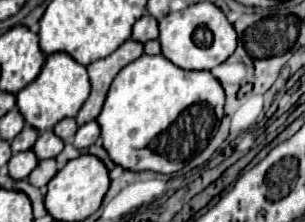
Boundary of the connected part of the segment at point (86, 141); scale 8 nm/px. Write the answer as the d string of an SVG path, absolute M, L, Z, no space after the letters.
M92 120L92 122L88 122L88 124L78 128L78 132L74 136L74 146L78 150L84 150L84 148L92 146L98 138L100 138L100 126L98 126L98 122Z

